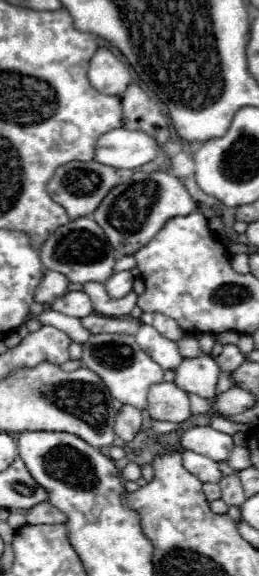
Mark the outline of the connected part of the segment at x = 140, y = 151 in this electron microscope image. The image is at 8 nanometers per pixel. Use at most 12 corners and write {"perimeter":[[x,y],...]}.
{"perimeter":[[113,129],[97,139],[93,161],[137,169],[159,145],[141,131]]}

